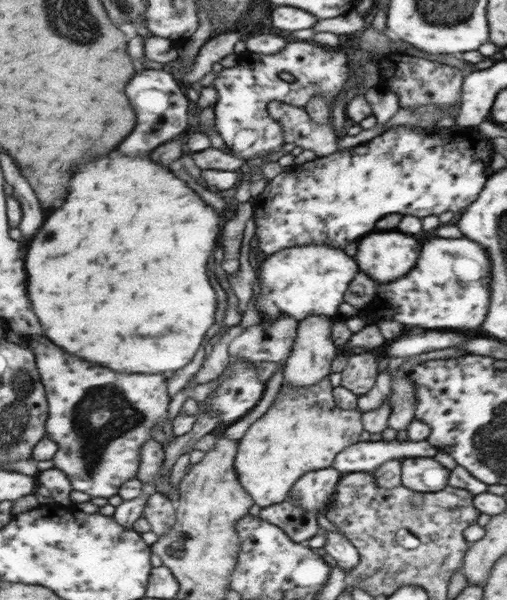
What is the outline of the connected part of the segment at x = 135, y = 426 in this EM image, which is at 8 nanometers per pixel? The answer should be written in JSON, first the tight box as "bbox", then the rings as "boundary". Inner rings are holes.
{"bbox":[29,336,168,497],"boundary":[[[29,336],[36,367],[49,399],[47,437],[58,443],[54,463],[74,477],[74,490],[92,497],[119,495],[122,485],[137,478],[142,449],[152,431],[168,425],[168,376],[146,373],[116,373],[108,367],[82,361],[54,345],[46,337]],[[86,433],[86,437],[84,437]]]}

